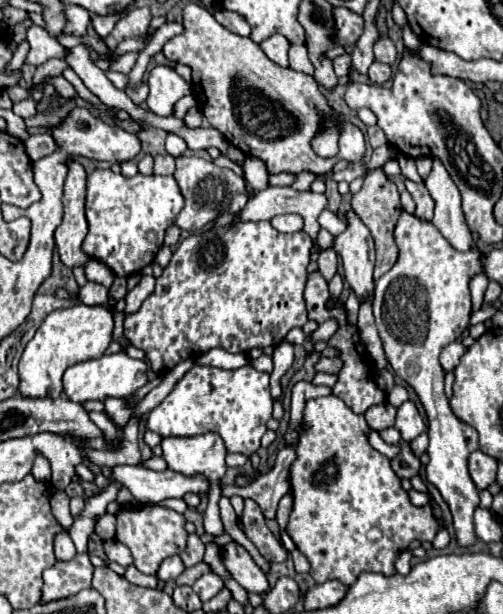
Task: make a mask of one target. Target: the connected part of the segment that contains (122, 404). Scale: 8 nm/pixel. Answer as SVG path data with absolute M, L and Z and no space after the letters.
M108 396L104 400L104 414L112 420L114 426L124 430L128 420L136 414L136 404L132 404L130 398L112 398L112 396Z

